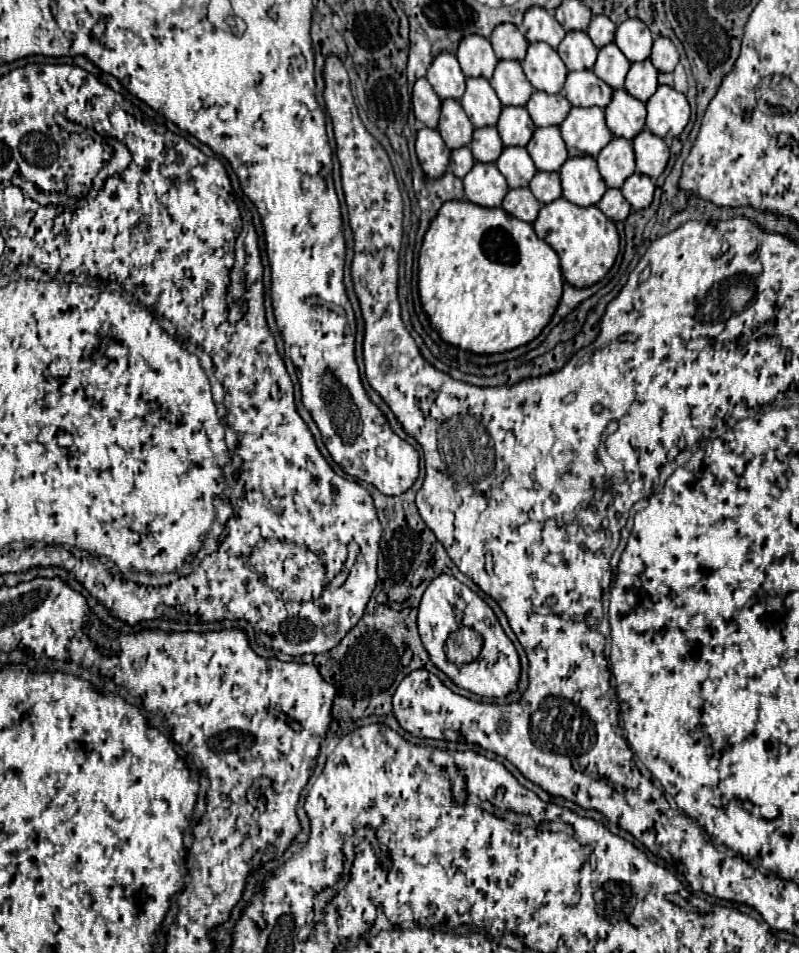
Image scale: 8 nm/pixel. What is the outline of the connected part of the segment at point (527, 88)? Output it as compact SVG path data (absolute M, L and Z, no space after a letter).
M500 61L490 79L492 89L504 107L526 107L534 87L526 79L518 61Z

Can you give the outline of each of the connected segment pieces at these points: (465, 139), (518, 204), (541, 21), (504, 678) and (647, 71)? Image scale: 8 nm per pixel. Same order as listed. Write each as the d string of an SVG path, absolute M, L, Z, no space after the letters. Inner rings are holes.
M446 99L446 101L442 101L442 115L440 115L438 131L440 131L440 137L444 139L446 147L450 151L454 151L454 149L462 149L462 147L470 145L474 125L466 117L466 113L462 111L462 105L458 101Z
M520 187L520 189L510 189L502 201L502 209L516 219L522 219L526 223L534 223L540 211L540 203L532 195L530 189Z
M530 7L524 15L524 23L520 25L522 35L528 43L548 43L550 47L558 49L560 41L566 37L566 31L562 25L554 19L552 13L548 13L542 7Z
M440 575L436 577L428 589L422 595L420 607L418 607L418 631L422 645L426 653L430 655L430 661L446 673L452 683L456 683L462 689L468 689L470 693L482 695L482 697L506 697L510 691L516 689L520 679L520 659L512 645L512 641L502 631L494 611L464 583L460 583L452 575ZM460 625L476 629L484 639L484 649L480 653L480 661L472 665L448 665L444 655L444 643L452 631L456 631Z
M648 59L642 63L632 63L626 75L626 91L634 95L638 101L646 103L650 95L654 95L654 91L658 89L656 77L658 77L658 71L654 69L654 65Z

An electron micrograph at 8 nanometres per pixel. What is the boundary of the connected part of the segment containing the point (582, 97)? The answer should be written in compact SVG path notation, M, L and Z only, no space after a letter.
M572 71L566 77L566 99L572 107L600 107L606 109L612 99L612 89L592 71Z

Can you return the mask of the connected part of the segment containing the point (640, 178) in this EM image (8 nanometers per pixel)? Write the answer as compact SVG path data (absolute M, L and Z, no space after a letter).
M634 173L624 181L620 191L622 191L624 199L632 205L634 211L642 211L642 209L650 207L650 203L652 203L654 183L650 177L646 177L642 173Z

